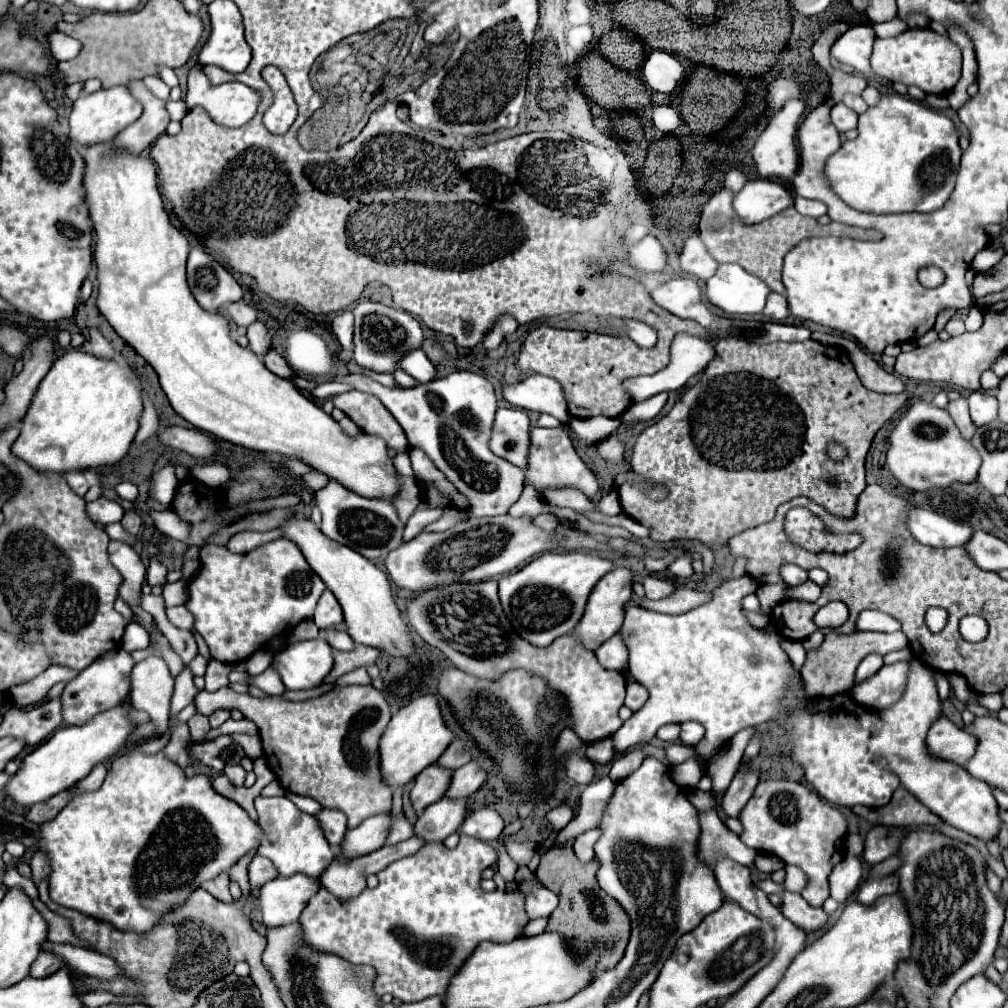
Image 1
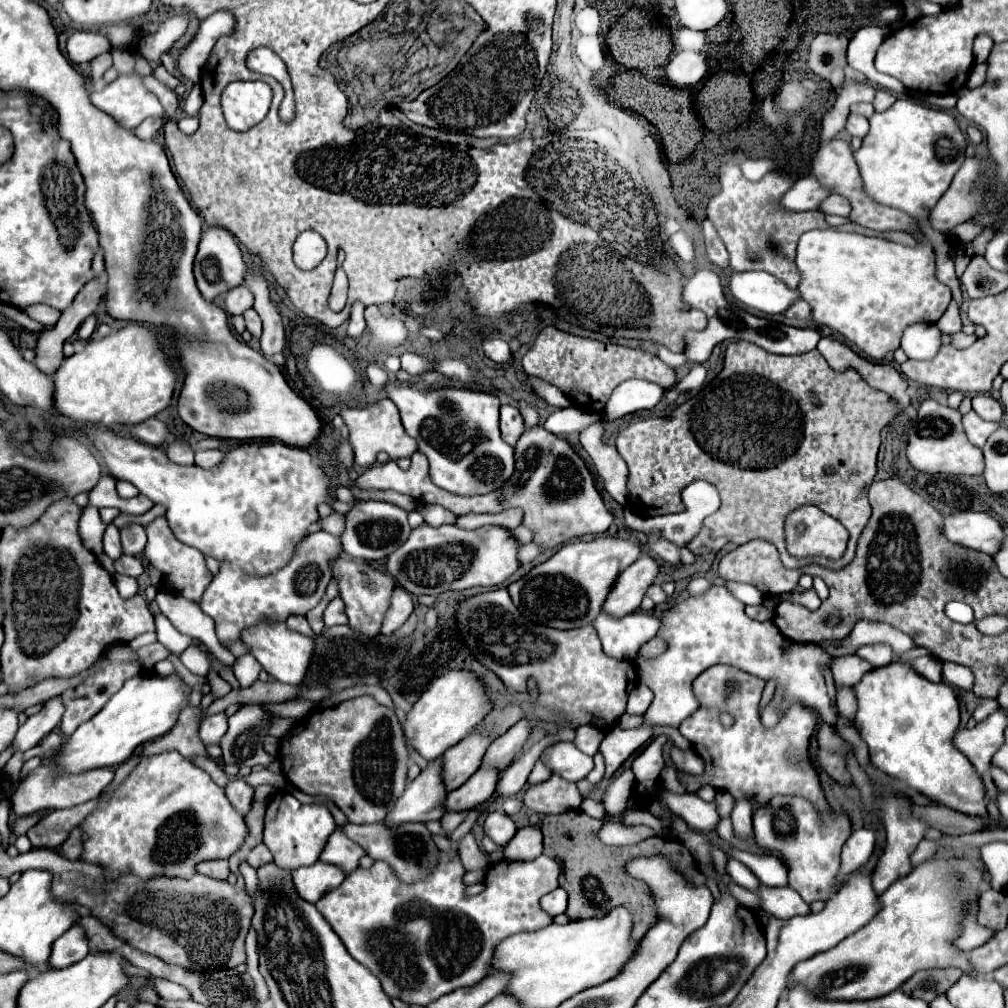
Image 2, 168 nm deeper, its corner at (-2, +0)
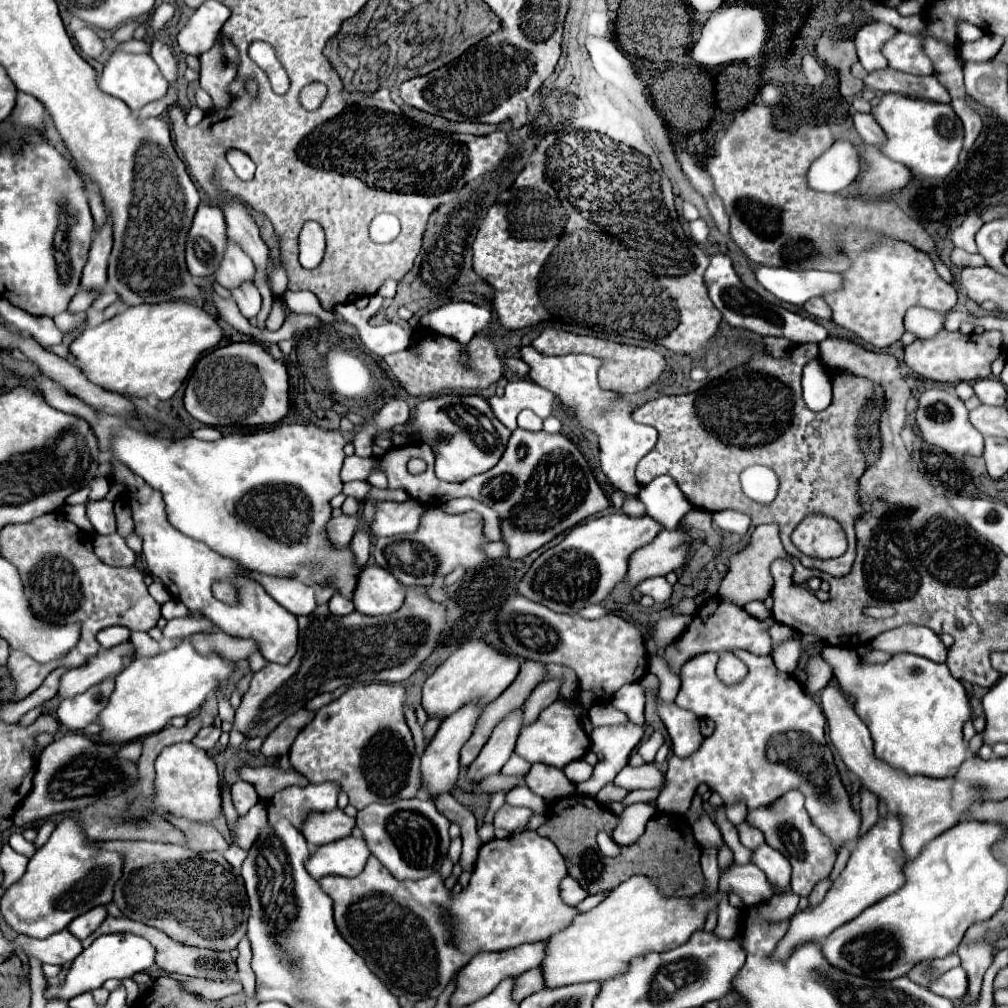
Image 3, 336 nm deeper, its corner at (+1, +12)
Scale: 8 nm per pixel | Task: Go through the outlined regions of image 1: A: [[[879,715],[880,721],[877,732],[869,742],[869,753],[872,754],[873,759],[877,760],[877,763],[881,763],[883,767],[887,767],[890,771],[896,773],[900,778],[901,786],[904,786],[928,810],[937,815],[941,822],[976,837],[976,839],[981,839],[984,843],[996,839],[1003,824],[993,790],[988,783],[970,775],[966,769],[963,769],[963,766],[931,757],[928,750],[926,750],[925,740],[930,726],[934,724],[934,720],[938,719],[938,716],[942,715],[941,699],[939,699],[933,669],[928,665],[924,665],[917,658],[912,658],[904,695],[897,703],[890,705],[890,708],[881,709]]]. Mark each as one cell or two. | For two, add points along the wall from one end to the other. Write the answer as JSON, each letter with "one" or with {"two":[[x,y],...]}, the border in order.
{"A":"one"}

